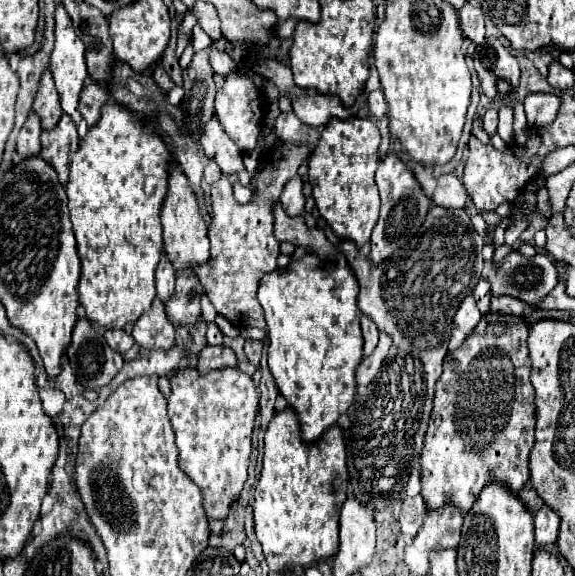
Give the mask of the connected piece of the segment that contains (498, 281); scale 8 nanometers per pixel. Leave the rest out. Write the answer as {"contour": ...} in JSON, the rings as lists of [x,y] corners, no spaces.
{"contour":[[[511,251],[511,255],[499,267],[495,267],[493,261],[483,263],[483,277],[491,281],[493,295],[507,293],[511,297],[517,297],[517,299],[529,303],[529,305],[537,305],[539,301],[543,301],[557,285],[557,273],[555,273],[553,261],[547,255],[523,257],[523,255],[517,255],[515,251]]]}

